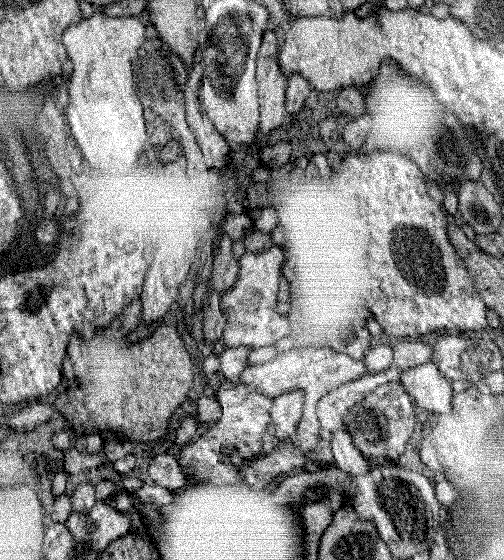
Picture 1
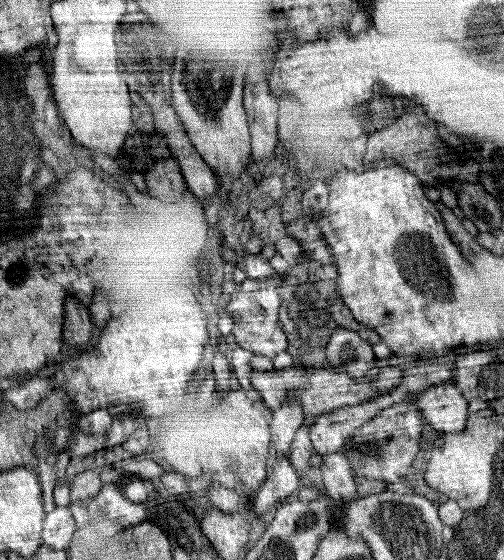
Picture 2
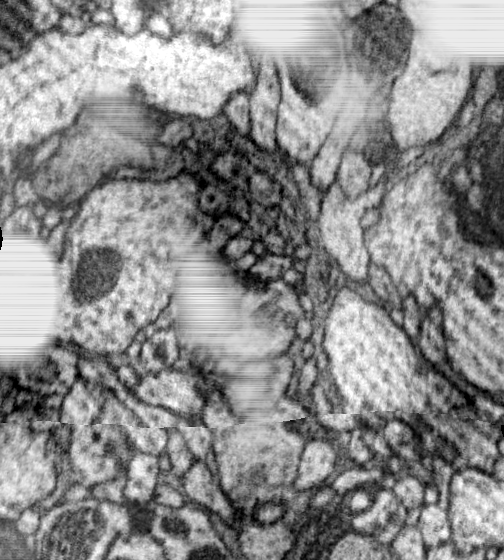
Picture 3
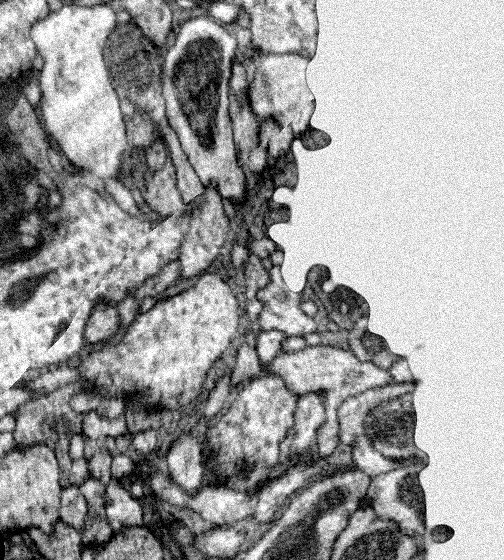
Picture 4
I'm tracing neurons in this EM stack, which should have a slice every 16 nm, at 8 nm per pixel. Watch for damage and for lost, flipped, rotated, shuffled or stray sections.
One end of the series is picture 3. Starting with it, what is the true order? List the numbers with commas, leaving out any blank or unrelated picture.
3, 2, 1, 4

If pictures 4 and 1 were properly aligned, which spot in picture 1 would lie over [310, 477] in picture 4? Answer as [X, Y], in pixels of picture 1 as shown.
[297, 466]

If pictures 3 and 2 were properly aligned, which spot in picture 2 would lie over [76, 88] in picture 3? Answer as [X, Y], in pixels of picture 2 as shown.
[427, 89]

